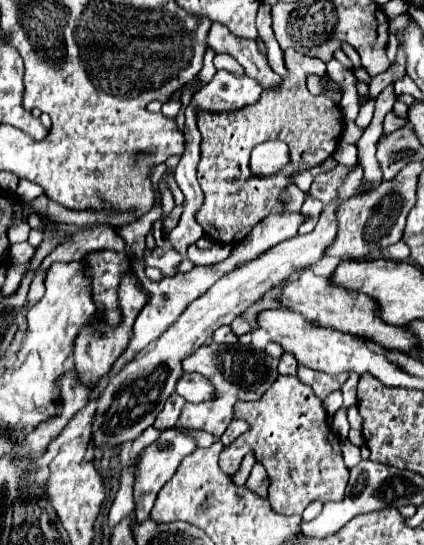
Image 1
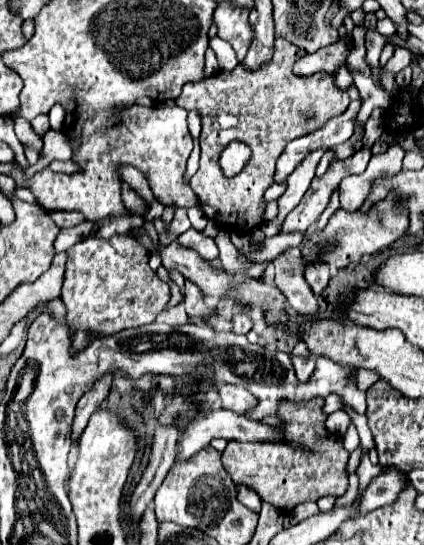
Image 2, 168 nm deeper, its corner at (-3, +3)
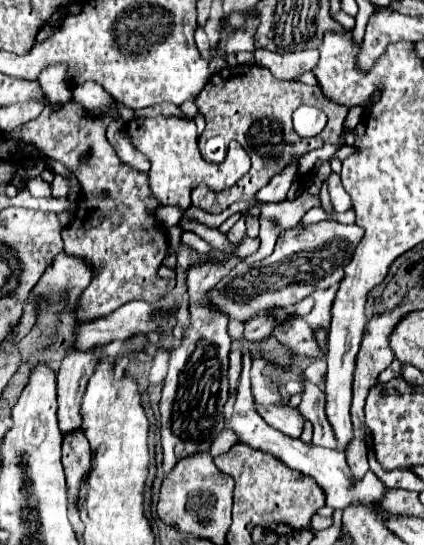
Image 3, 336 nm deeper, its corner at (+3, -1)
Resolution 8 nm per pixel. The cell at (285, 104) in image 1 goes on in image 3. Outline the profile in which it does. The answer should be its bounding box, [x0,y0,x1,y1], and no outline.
[192,66,348,214]

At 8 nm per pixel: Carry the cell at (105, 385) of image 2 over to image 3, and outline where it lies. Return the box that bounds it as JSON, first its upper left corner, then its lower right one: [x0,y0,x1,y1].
[62,430,90,506]

